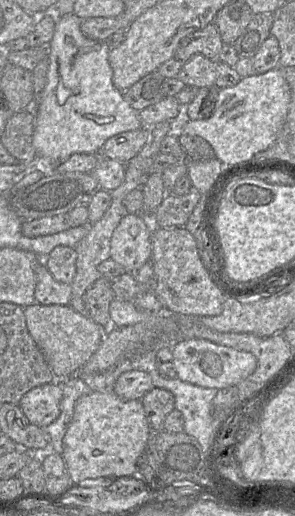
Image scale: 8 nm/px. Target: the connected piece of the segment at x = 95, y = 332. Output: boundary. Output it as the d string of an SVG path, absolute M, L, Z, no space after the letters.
M36 302L24 308L24 315L31 337L57 380L65 380L77 374L99 349L105 337L106 329L69 304L41 305Z

